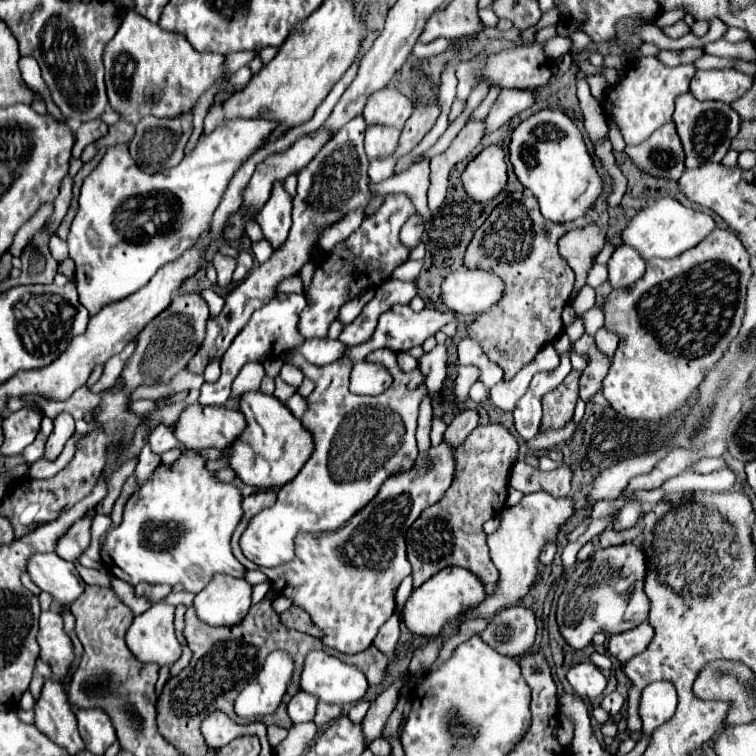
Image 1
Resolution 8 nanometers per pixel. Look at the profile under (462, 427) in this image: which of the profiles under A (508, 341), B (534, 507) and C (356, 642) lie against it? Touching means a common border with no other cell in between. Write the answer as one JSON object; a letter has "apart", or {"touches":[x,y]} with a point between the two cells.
{"A":"apart","B":"apart","C":{"touches":[448,445]}}

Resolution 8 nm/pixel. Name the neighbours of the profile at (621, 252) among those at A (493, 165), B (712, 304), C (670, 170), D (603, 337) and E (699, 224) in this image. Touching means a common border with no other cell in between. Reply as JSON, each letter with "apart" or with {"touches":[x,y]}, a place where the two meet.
{"A":"apart","B":{"touches":[636,281]},"C":"apart","D":"apart","E":{"touches":[636,251]}}

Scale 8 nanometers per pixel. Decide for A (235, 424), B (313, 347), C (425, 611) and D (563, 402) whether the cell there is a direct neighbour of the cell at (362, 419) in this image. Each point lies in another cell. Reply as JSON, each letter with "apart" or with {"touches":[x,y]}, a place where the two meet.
{"A":"apart","B":{"touches":[310,361]},"C":"apart","D":"apart"}

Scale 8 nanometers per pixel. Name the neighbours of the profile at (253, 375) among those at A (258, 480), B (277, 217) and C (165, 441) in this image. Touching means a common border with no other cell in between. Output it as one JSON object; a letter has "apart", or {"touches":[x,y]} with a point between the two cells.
{"A":{"touches":[247,392]},"B":"apart","C":"apart"}

